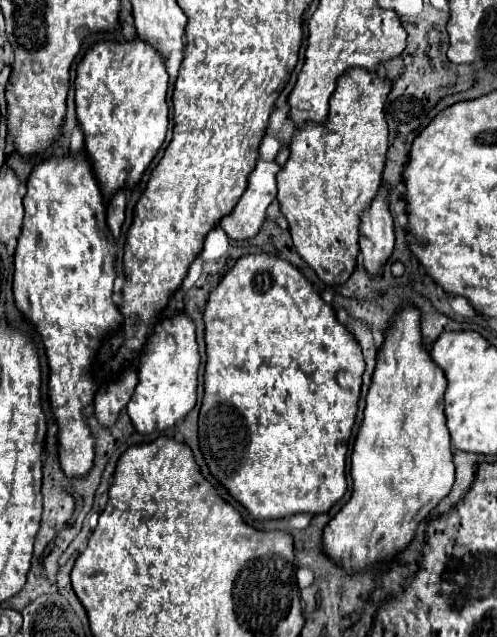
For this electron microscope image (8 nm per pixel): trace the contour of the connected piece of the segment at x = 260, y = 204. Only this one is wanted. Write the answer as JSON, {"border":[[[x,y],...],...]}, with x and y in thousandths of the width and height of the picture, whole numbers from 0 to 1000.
{"border":[[[519,253],[499,278],[499,294],[463,338],[443,353],[467,375],[503,375],[535,344],[539,322],[555,312],[555,278],[567,262],[555,253]]]}

